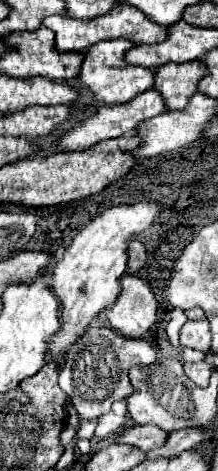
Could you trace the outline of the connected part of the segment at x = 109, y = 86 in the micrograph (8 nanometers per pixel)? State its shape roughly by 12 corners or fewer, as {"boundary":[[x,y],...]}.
{"boundary":[[126,40],[84,52],[78,80],[100,104],[150,90],[154,70],[130,66]]}

